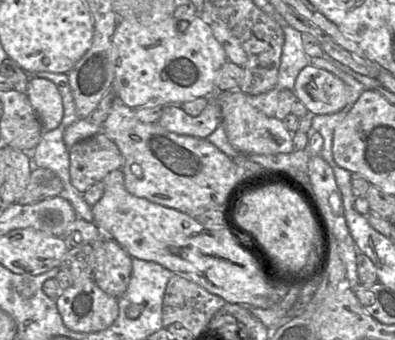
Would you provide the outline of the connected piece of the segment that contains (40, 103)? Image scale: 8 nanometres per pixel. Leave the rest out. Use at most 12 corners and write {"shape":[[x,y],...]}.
{"shape":[[29,77],[26,94],[44,131],[57,128],[63,103],[55,84]]}

